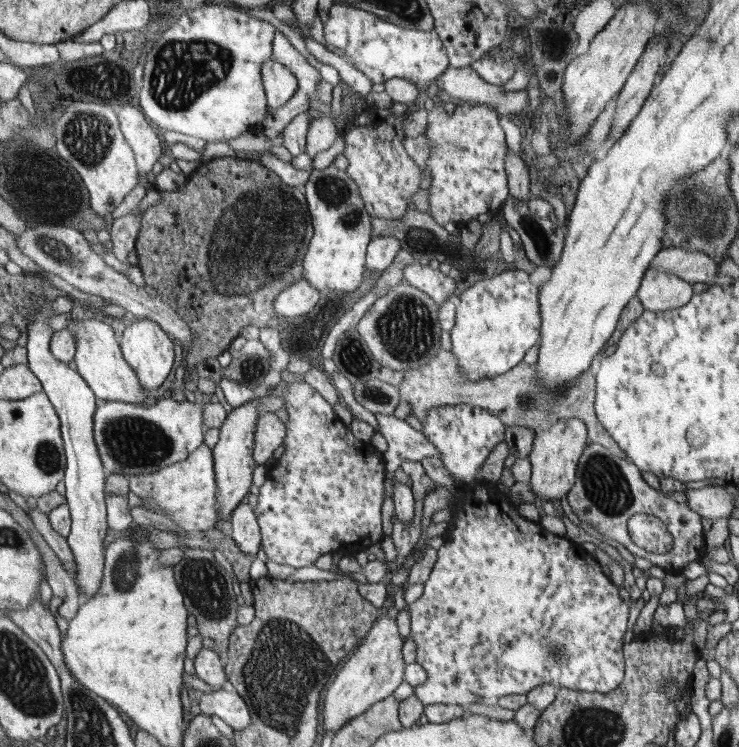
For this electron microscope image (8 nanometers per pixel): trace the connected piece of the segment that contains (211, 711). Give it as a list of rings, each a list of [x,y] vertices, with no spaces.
[[[218,688],[213,693],[204,693],[198,702],[202,715],[219,716],[233,730],[247,728],[252,718],[246,702],[231,688]]]

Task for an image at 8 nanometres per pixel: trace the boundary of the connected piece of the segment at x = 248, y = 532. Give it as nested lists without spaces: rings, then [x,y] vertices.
[[[246,501],[243,502],[232,514],[232,534],[230,535],[240,552],[248,556],[257,556],[262,542],[261,526],[257,522],[254,508]]]

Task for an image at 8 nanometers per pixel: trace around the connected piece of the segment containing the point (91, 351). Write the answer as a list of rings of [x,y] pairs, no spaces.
[[[94,318],[84,320],[70,319],[68,330],[74,332],[76,338],[76,354],[74,362],[78,372],[89,383],[91,389],[102,401],[120,401],[136,405],[136,402],[146,400],[146,394],[142,392],[141,378],[137,370],[122,356],[118,340],[114,336],[114,330],[110,327],[109,320],[100,321]]]

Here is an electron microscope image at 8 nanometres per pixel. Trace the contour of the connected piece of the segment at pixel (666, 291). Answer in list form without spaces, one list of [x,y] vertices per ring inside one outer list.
[[[652,267],[646,271],[637,292],[637,299],[644,310],[670,311],[684,307],[694,296],[692,284],[670,272],[658,272]]]

